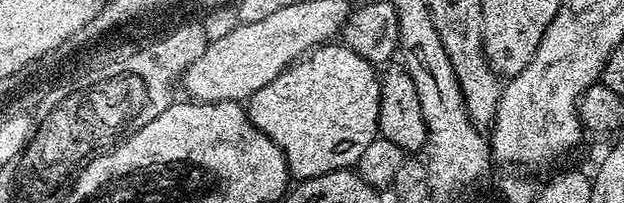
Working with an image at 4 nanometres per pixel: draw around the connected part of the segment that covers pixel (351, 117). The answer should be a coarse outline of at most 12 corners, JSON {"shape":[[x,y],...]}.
{"shape":[[325,44],[246,102],[293,179],[377,137],[380,78]]}

